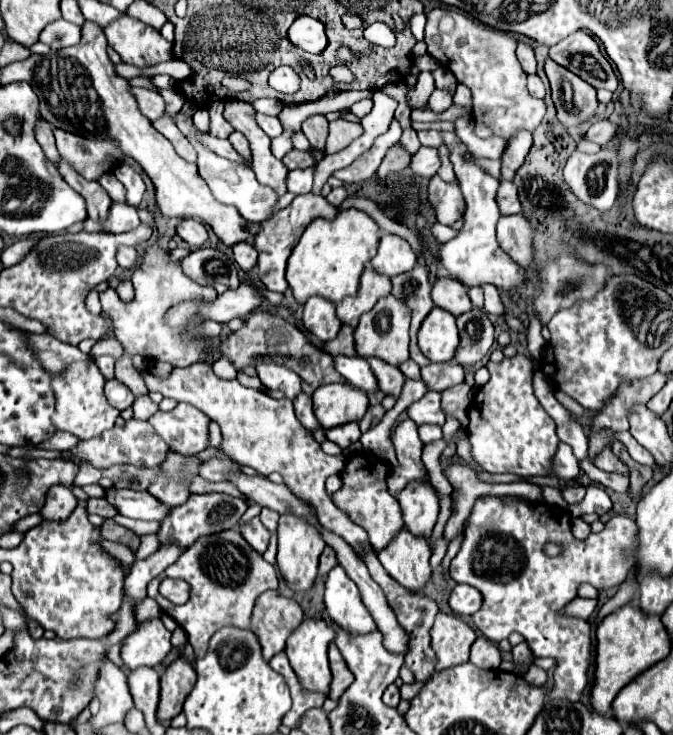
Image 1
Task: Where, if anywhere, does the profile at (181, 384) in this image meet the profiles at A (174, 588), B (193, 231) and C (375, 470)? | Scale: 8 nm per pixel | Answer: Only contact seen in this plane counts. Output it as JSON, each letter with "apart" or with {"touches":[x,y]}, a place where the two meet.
{"A":"apart","B":"apart","C":{"touches":[354,523]}}

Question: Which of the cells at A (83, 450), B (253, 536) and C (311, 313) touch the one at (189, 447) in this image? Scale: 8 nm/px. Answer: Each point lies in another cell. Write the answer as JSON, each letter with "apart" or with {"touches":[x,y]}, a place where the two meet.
{"A":{"touches":[159,435]},"B":"apart","C":"apart"}

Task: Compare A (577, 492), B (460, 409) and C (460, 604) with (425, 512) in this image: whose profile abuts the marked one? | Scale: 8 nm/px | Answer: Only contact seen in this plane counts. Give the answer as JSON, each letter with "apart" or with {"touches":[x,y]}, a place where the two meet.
{"A":"apart","B":"apart","C":"apart"}

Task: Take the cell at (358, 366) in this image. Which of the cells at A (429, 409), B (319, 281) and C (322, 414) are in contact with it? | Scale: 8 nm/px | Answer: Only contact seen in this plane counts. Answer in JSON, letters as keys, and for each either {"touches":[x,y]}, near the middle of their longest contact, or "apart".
{"A":"apart","B":"apart","C":{"touches":[356,387]}}

